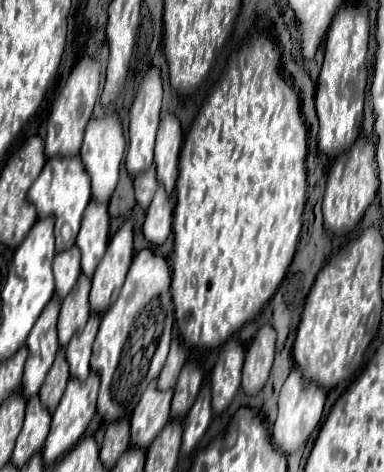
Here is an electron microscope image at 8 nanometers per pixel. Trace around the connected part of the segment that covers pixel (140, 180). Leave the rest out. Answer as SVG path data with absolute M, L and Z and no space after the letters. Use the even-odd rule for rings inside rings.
M151 167L149 171L135 177L135 197L137 197L137 203L141 209L147 211L157 187L159 187L159 181L155 177L155 167Z

